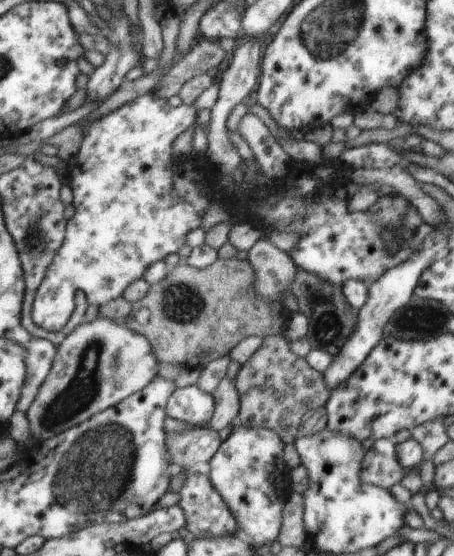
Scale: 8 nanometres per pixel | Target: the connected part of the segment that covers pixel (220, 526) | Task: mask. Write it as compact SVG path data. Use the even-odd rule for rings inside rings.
M187 473L187 478L179 492L181 498L178 504L186 514L187 522L185 526L196 540L220 536L241 536L239 524L234 514L231 512L227 502L223 500L219 490L212 485L210 477L198 473Z

